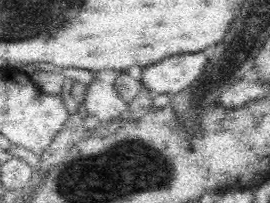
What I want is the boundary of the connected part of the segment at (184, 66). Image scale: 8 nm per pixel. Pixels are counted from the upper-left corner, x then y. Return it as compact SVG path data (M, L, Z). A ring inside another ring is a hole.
M205 49L204 52L177 54L143 67L141 76L143 90L154 96L175 95L187 89L203 73L209 51L210 49Z

